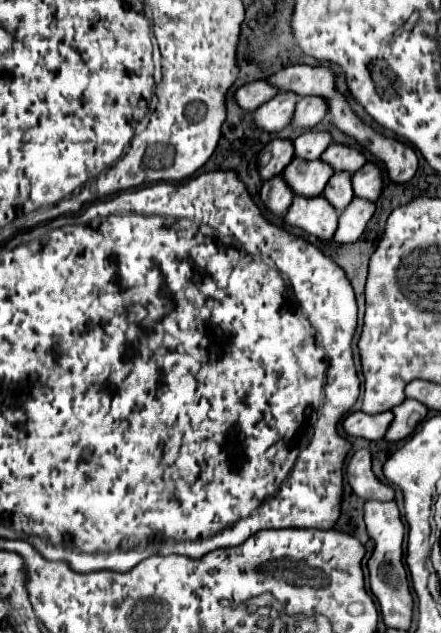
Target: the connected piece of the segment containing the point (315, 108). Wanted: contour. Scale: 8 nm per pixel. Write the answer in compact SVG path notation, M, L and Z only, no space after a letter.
M306 95L298 101L296 105L296 113L292 119L294 127L304 127L304 129L312 129L316 127L328 113L328 103L324 97L318 95Z

